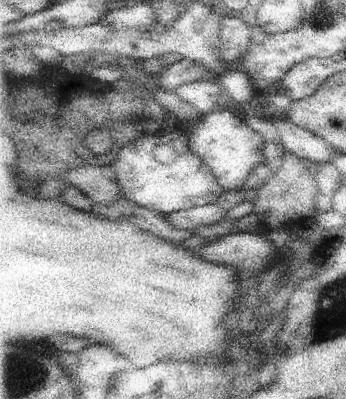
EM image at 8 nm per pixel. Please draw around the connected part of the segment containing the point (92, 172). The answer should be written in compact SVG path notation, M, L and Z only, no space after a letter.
M77 166L67 173L64 182L83 191L94 205L108 207L122 197L113 166Z

